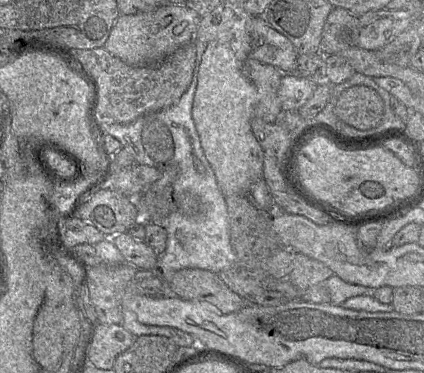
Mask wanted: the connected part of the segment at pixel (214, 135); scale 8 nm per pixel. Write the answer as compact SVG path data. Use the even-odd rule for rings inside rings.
M211 41L206 45L198 69L192 119L205 157L214 171L224 197L245 195L253 183L263 178L264 150L253 134L251 119L256 116L265 122L275 122L281 118L278 88L282 75L275 66L261 63L245 53L236 53L228 44Z

